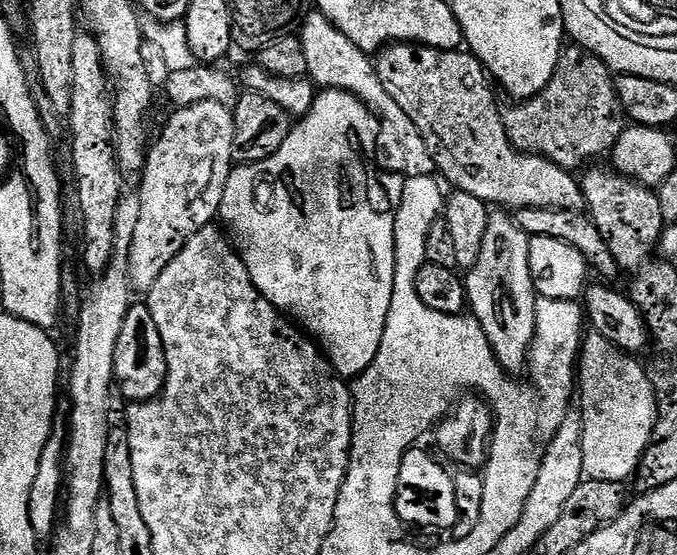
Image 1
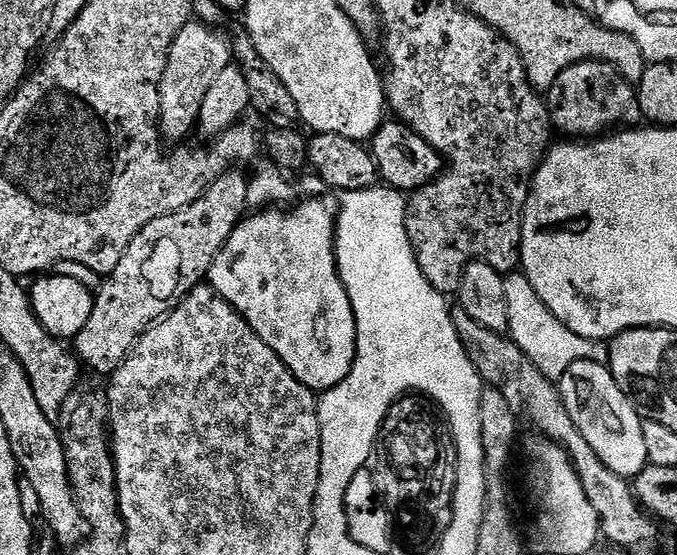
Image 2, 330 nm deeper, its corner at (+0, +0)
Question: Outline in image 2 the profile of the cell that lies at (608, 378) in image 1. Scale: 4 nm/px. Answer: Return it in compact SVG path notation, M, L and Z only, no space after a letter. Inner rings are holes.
M574 362L574 366L570 366L558 381L558 387L574 426L578 426L582 438L590 442L594 454L602 458L607 468L619 476L634 478L648 467L646 441L642 438L644 420L632 405L632 399L618 386L607 363Z

